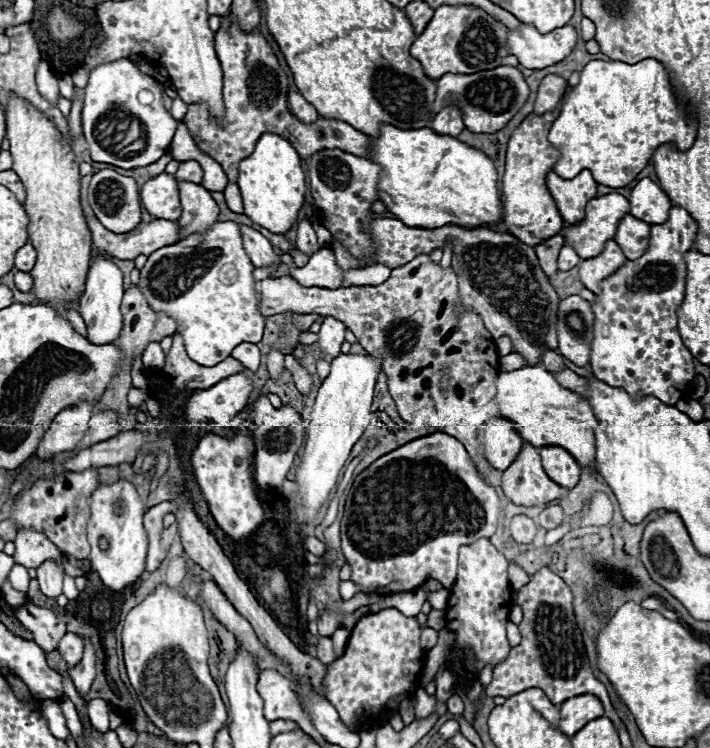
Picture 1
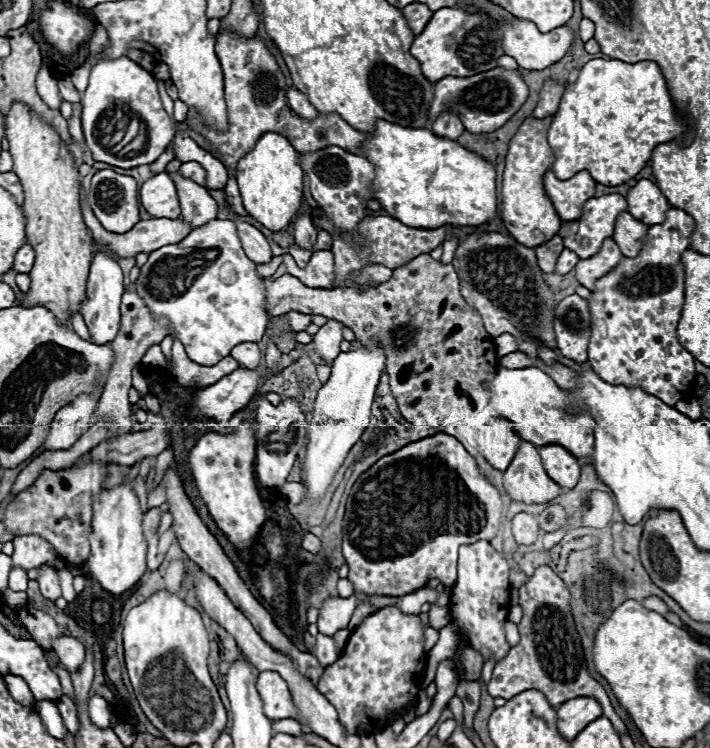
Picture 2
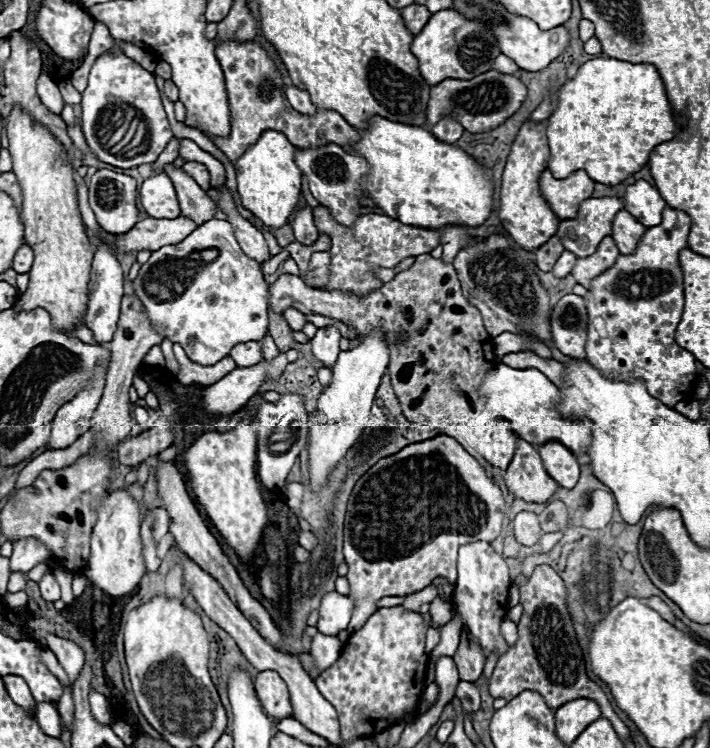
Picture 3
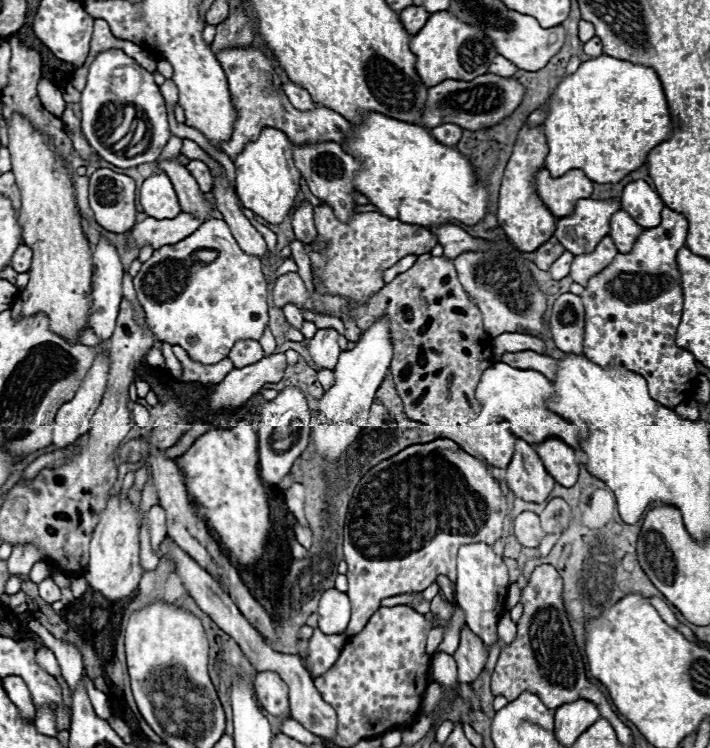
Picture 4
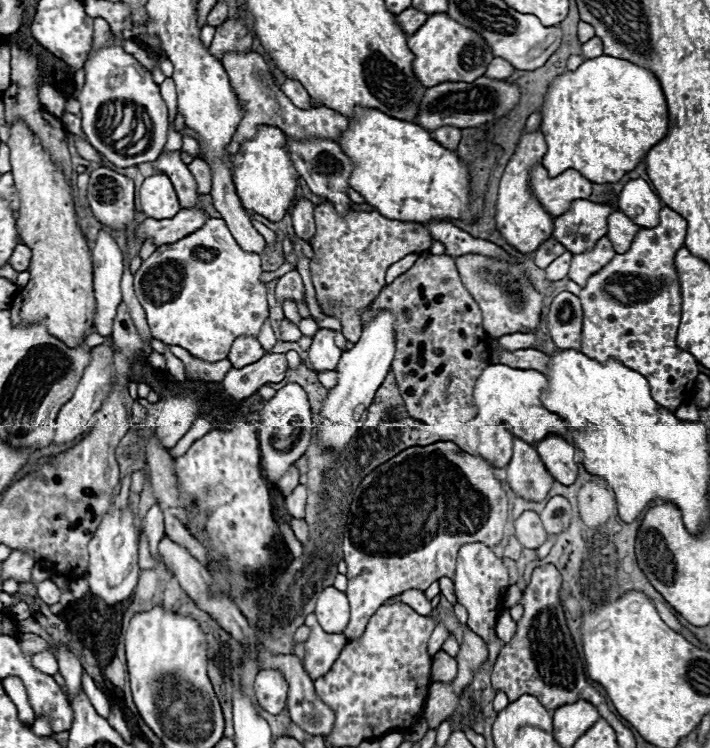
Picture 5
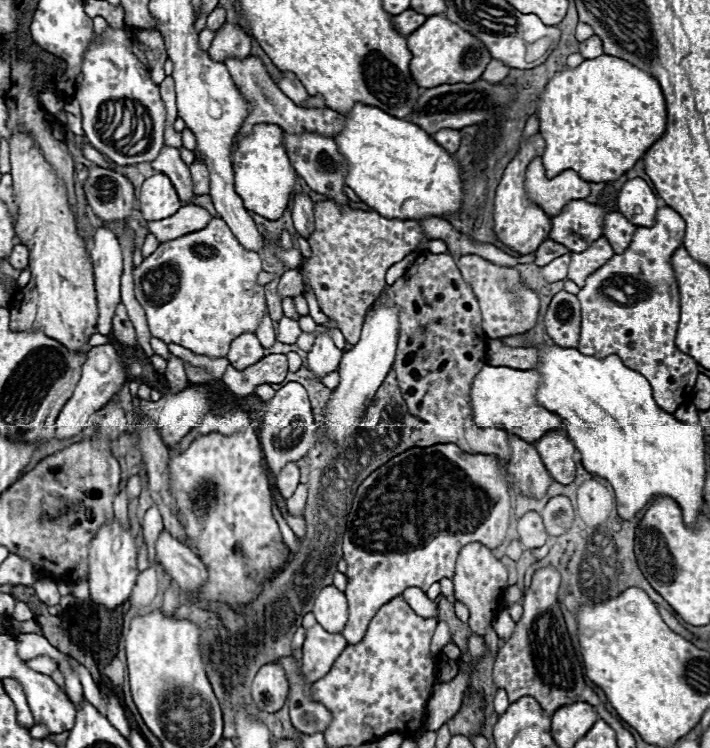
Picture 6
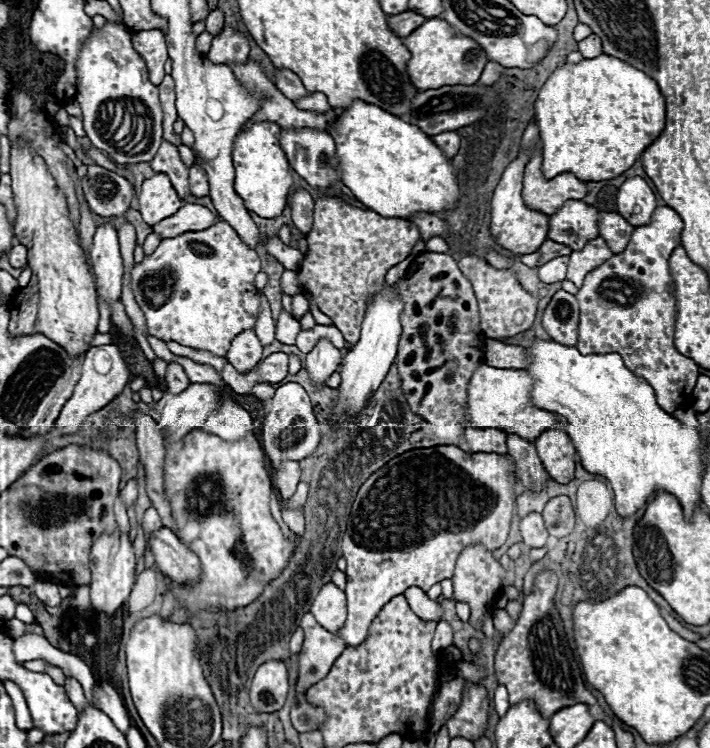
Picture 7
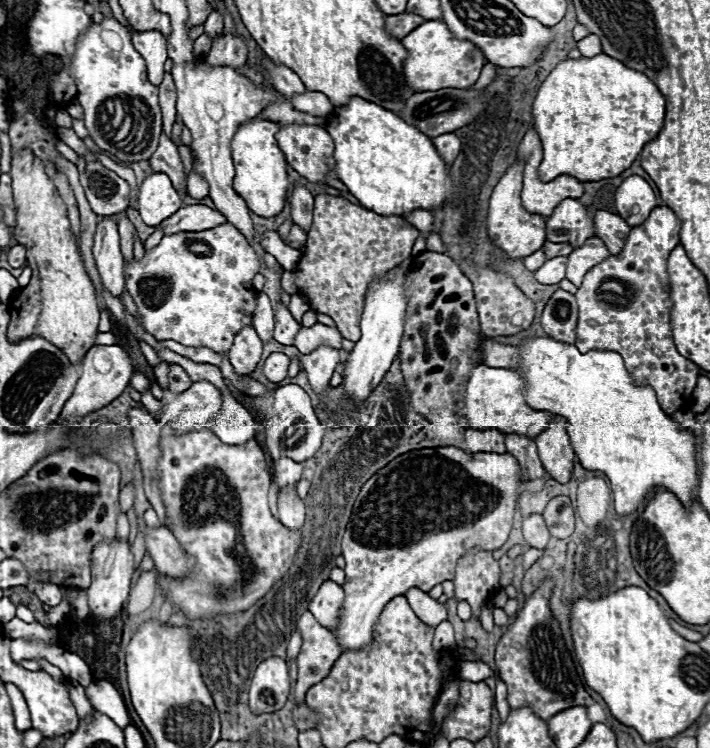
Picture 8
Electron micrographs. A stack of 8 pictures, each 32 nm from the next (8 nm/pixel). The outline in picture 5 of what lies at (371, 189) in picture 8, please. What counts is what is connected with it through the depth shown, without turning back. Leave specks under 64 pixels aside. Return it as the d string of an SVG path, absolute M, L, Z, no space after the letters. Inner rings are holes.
M356 106L352 118L348 120L348 128L336 142L354 164L348 184L366 200L366 204L374 206L374 210L378 210L382 216L402 222L420 222L420 224L430 220L480 216L482 198L476 198L472 204L468 204L468 170L464 162L456 156L456 152L446 150L434 138L430 138L430 132L426 132L418 124L392 118L376 108Z

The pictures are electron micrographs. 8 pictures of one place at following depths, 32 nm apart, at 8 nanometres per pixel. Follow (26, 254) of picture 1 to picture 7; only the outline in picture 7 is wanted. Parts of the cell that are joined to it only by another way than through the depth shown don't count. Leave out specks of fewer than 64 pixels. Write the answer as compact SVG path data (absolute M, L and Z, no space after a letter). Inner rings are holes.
M16 244L16 246L8 252L8 258L10 258L10 264L12 264L14 268L26 268L26 246Z

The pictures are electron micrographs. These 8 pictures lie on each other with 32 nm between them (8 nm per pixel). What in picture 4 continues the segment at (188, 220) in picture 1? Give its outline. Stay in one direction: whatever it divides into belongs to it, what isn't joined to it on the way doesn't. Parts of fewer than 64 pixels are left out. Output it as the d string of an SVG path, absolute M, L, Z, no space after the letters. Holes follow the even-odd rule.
M172 158L172 160L158 162L158 168L164 170L164 174L168 174L168 178L172 180L182 210L188 210L188 212L196 214L198 218L208 220L210 218L210 214L208 214L210 204L202 198L204 194L200 192L196 180L190 176L190 172L186 170L186 166L180 164L178 158Z

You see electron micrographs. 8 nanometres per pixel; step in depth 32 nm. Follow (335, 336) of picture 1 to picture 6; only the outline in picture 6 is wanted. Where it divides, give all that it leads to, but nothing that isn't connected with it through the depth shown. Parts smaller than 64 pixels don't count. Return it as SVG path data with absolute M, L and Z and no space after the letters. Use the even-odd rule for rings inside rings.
M322 334L316 338L312 350L306 356L306 368L320 380L338 368L340 358L342 358L342 350L334 346L330 336Z

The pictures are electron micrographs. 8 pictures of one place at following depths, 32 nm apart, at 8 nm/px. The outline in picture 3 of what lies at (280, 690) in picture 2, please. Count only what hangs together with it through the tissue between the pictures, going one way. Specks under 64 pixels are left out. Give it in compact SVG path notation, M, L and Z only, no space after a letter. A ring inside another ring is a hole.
M258 672L256 676L256 694L264 706L264 712L274 718L290 718L292 716L292 706L290 706L290 696L284 680L272 672Z

